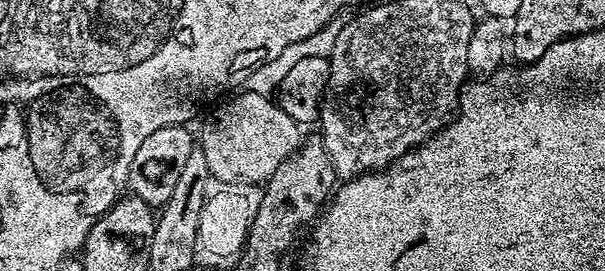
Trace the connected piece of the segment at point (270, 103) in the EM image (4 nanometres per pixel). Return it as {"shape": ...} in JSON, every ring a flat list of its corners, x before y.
{"shape":[[249,89,232,93,223,101,214,107,216,110,208,116,203,131,197,134,197,146,205,152,212,179,220,178,223,184,266,183,284,160,299,149,300,123,279,107,274,97]]}

